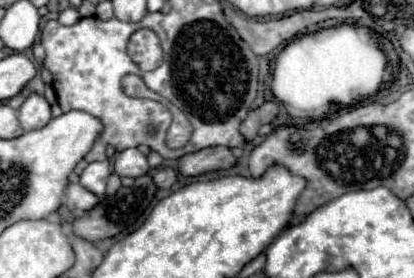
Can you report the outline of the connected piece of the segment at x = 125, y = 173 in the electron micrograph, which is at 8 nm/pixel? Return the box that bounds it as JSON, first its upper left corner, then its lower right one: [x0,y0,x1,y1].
[115,149,149,177]

